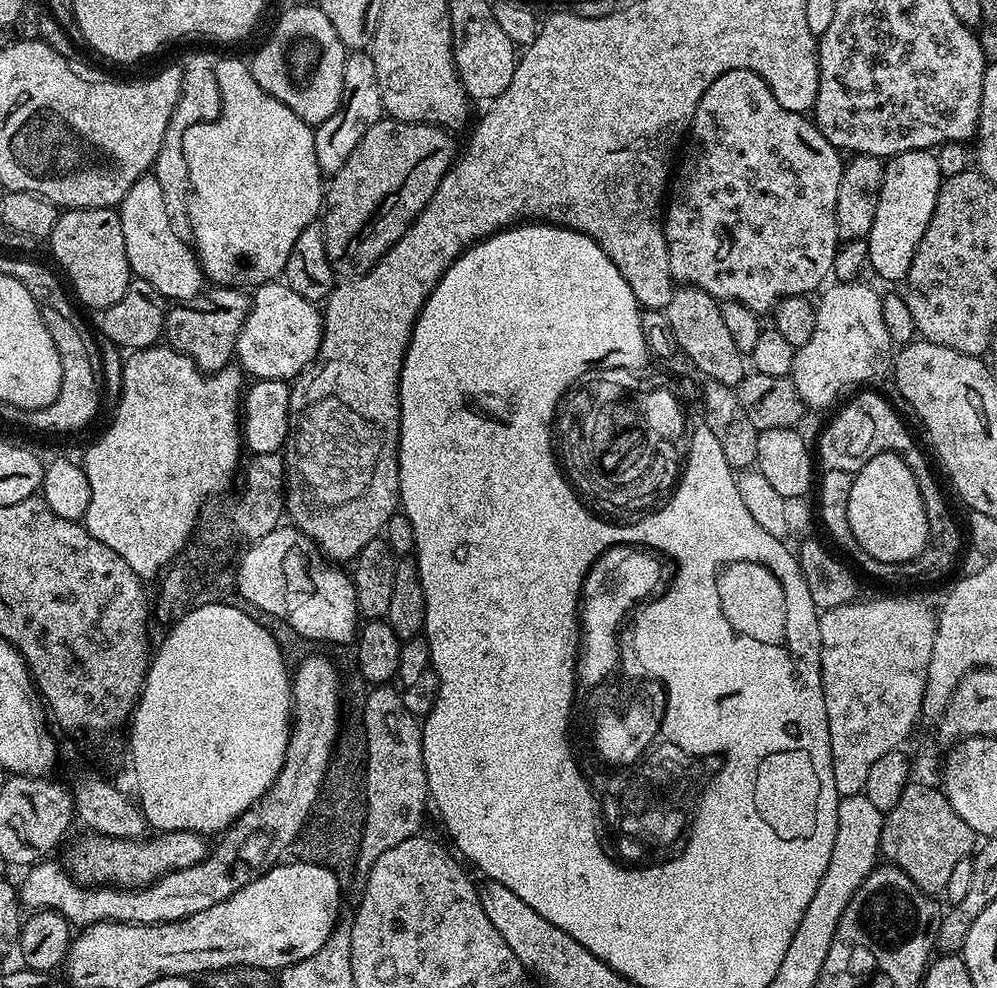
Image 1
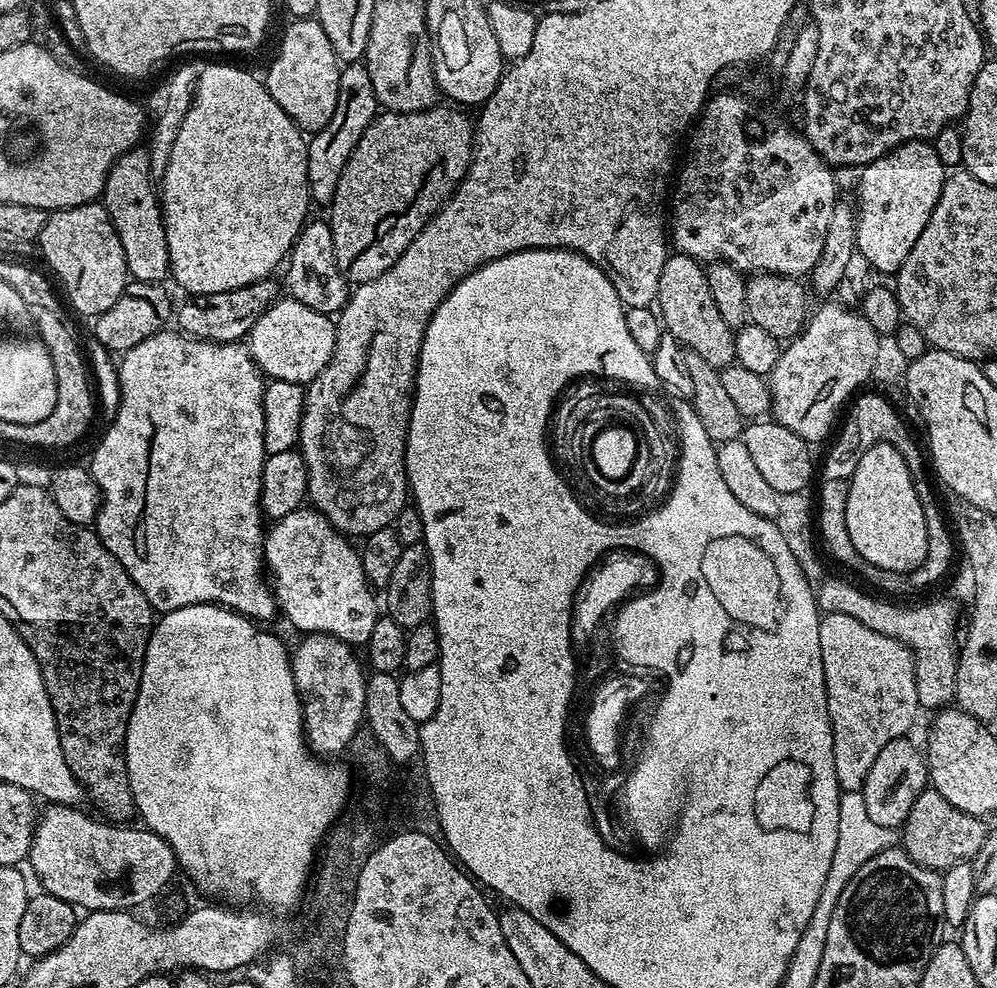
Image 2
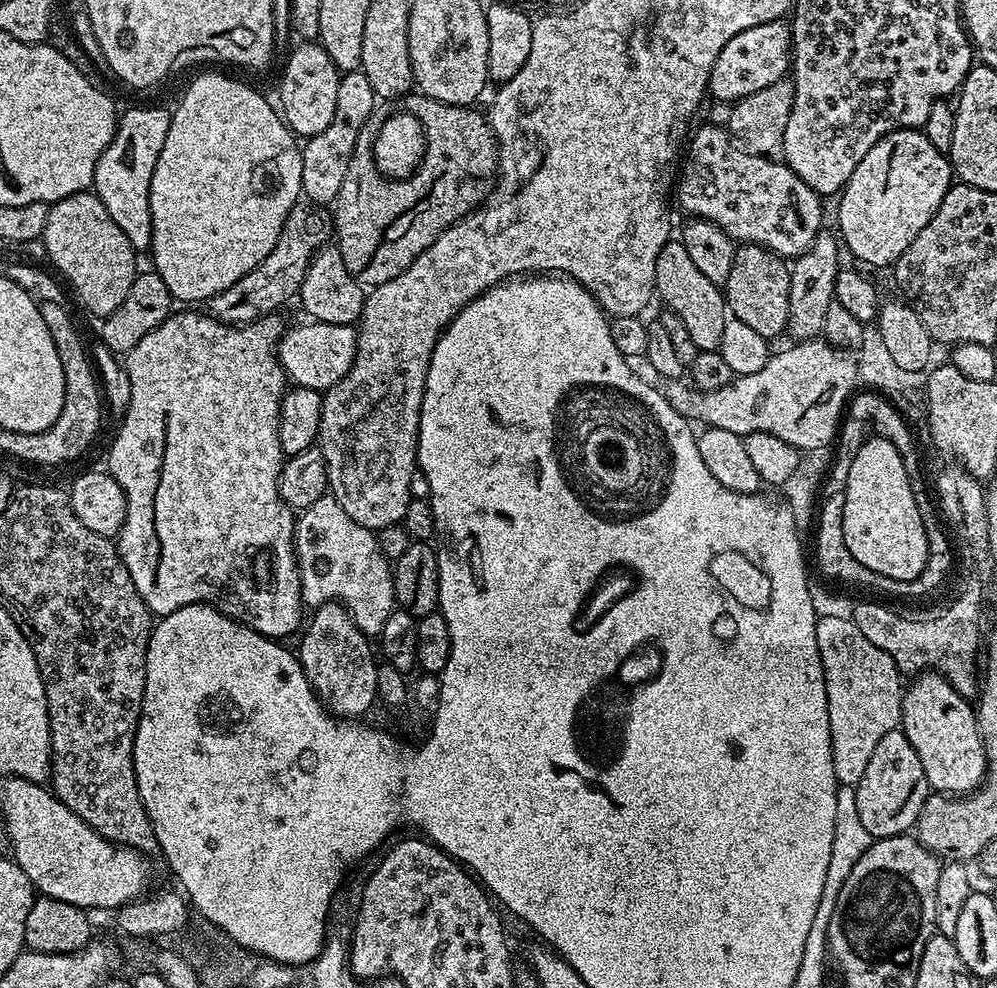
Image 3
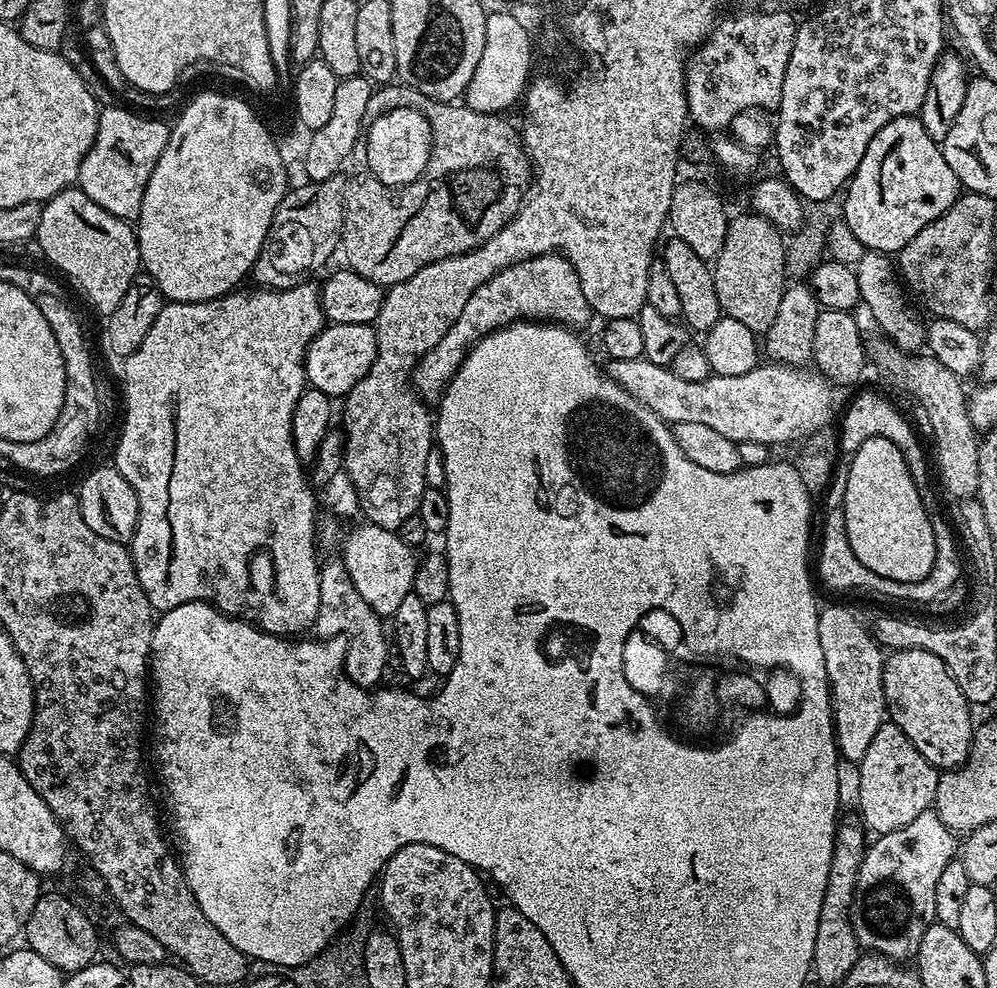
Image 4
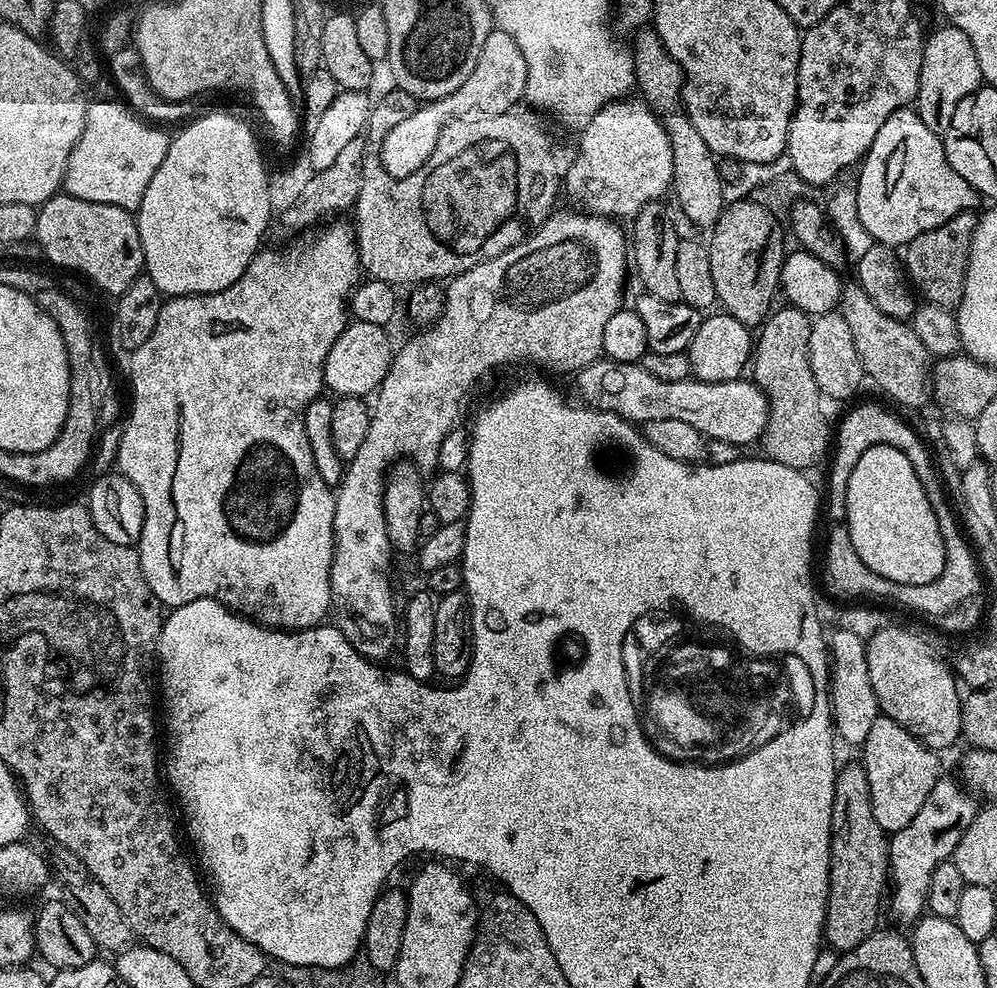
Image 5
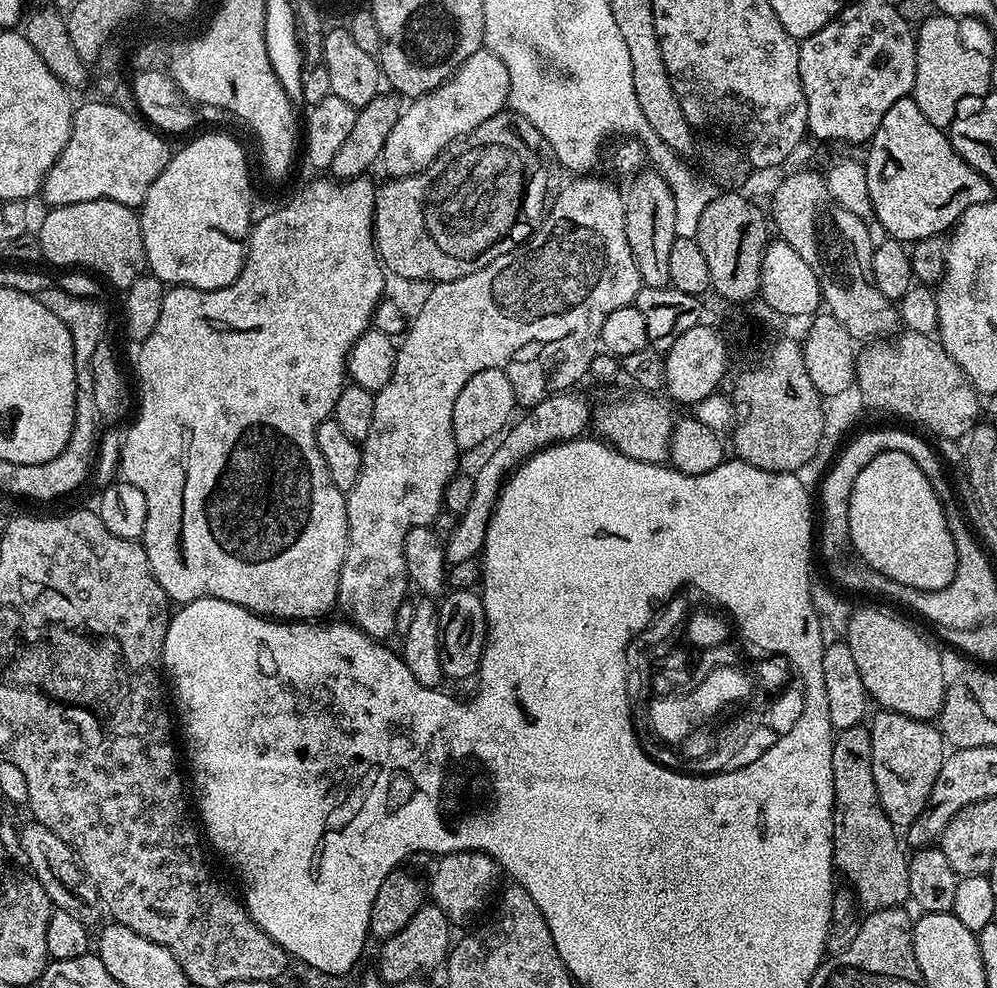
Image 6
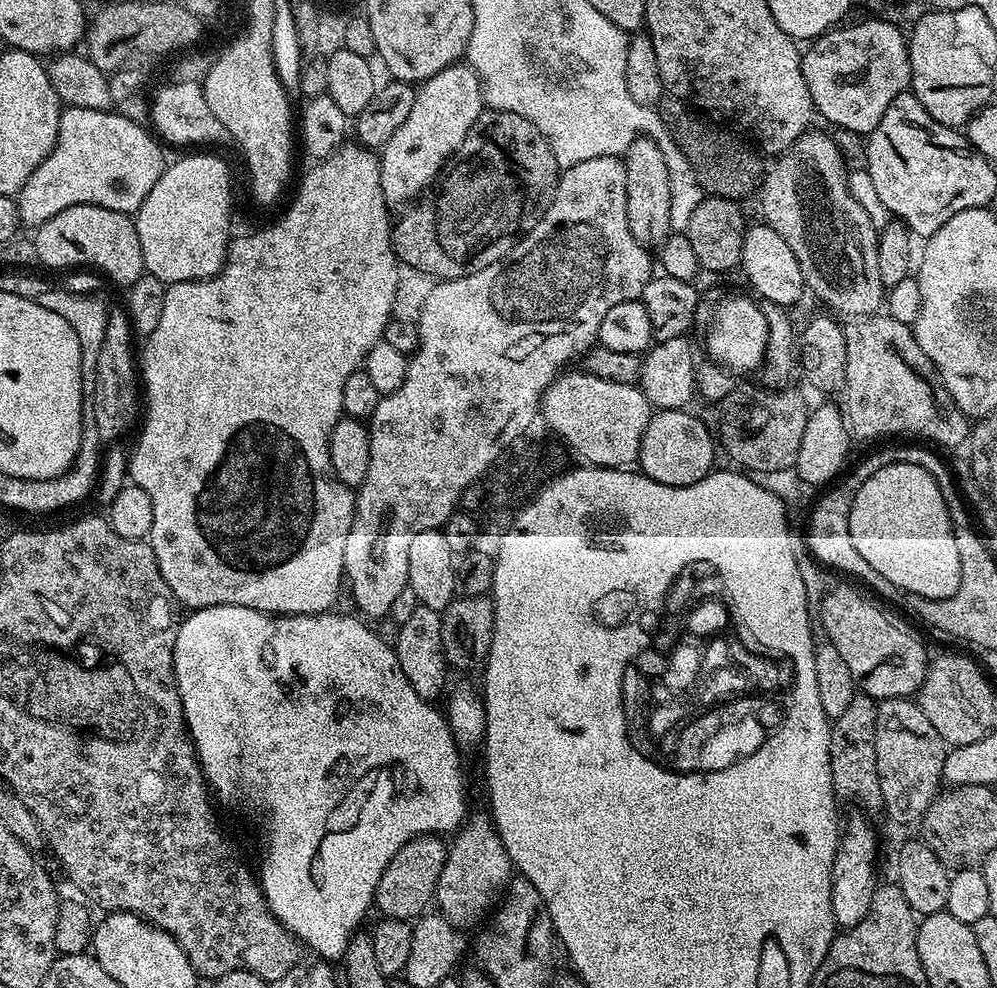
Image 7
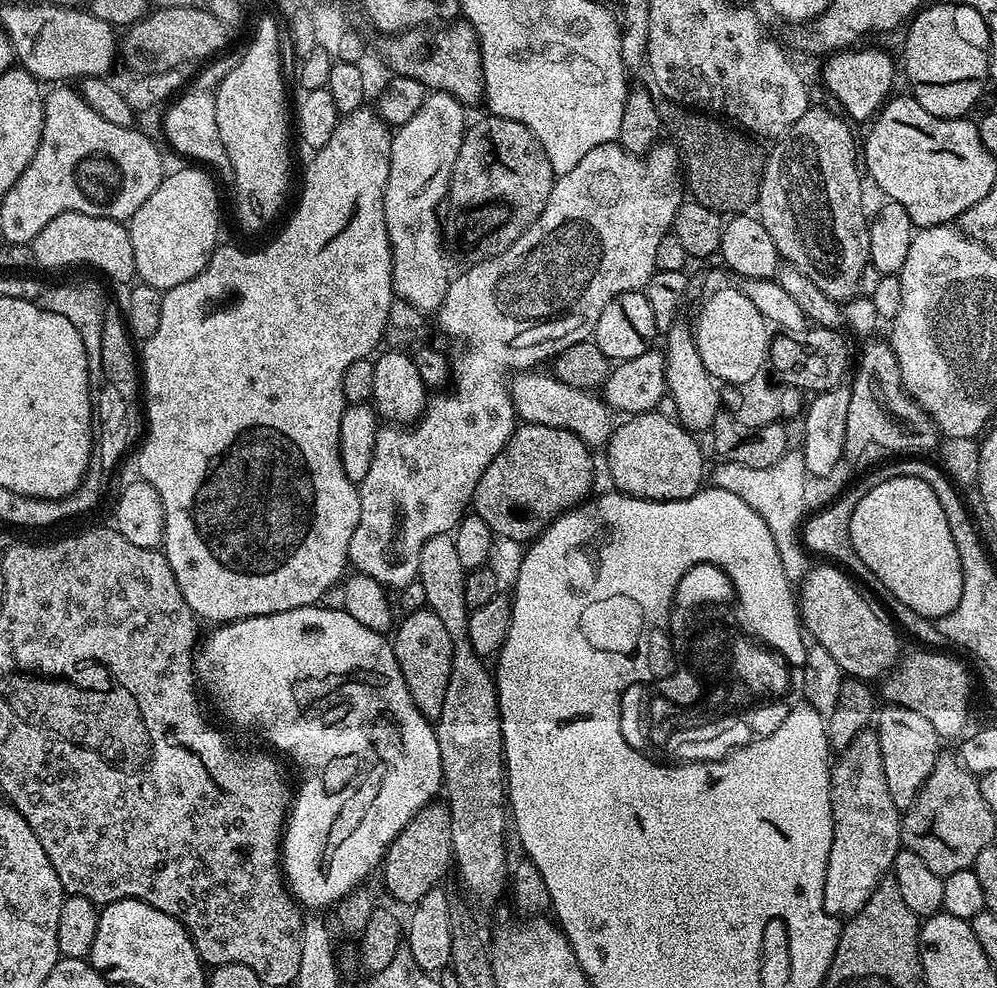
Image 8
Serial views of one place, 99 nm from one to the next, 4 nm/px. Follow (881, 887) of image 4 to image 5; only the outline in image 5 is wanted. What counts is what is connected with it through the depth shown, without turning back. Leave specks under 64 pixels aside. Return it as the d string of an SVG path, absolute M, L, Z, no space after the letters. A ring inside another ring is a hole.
M948 774L941 775L938 782L934 782L934 790L926 798L926 803L920 807L918 814L910 822L910 826L902 826L902 830L891 833L888 842L888 875L890 877L890 908L892 916L900 924L915 925L921 916L925 915L930 888L930 874L938 870L942 862L951 860L958 842L962 842L962 834L966 834L966 826L974 822L978 811L978 800L973 793L964 787L959 779L951 780Z

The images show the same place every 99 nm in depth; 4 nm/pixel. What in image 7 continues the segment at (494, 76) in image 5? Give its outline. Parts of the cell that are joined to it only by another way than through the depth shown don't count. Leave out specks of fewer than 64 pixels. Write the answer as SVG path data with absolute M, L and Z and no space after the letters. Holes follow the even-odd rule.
M467 62L438 70L438 74L416 88L410 115L379 153L382 194L389 209L403 209L431 189L452 155L462 146L470 126L474 126L484 111L486 105L480 78Z

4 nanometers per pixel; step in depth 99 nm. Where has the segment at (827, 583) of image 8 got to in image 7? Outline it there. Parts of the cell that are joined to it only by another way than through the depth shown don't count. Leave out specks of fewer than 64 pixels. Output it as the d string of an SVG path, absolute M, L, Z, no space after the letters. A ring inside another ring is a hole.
M836 588L825 591L818 609L818 624L824 627L827 643L842 654L846 667L856 679L857 689L863 695L879 702L890 698L912 698L917 695L928 673L930 655L920 645L912 632L895 624L879 603L871 604L860 592L852 588Z

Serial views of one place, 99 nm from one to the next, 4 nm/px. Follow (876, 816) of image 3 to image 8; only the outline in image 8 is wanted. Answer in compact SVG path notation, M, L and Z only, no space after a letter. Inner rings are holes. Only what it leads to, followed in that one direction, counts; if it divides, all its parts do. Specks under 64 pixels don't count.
M897 704L881 707L875 713L874 731L882 750L882 770L886 770L890 798L894 798L896 808L907 810L914 798L918 798L926 778L930 778L934 762L942 755L942 737L936 733L934 726L930 726L930 722L926 722L926 718L922 718L922 714L914 714L914 710L906 710Z

